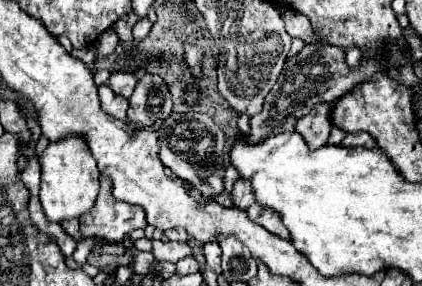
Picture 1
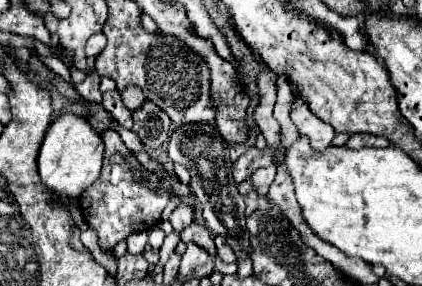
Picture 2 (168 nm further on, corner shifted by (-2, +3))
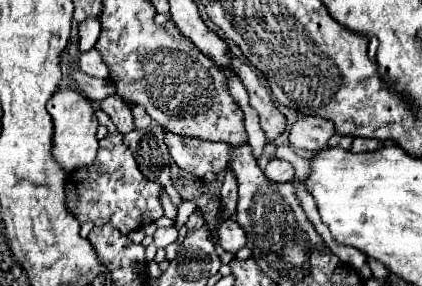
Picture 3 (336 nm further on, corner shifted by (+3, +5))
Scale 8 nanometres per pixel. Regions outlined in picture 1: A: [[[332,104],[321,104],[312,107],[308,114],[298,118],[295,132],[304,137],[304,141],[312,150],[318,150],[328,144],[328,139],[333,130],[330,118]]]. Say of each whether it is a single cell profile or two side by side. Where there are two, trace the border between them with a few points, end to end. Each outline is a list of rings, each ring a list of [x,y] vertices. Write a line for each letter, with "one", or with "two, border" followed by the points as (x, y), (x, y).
A: one

